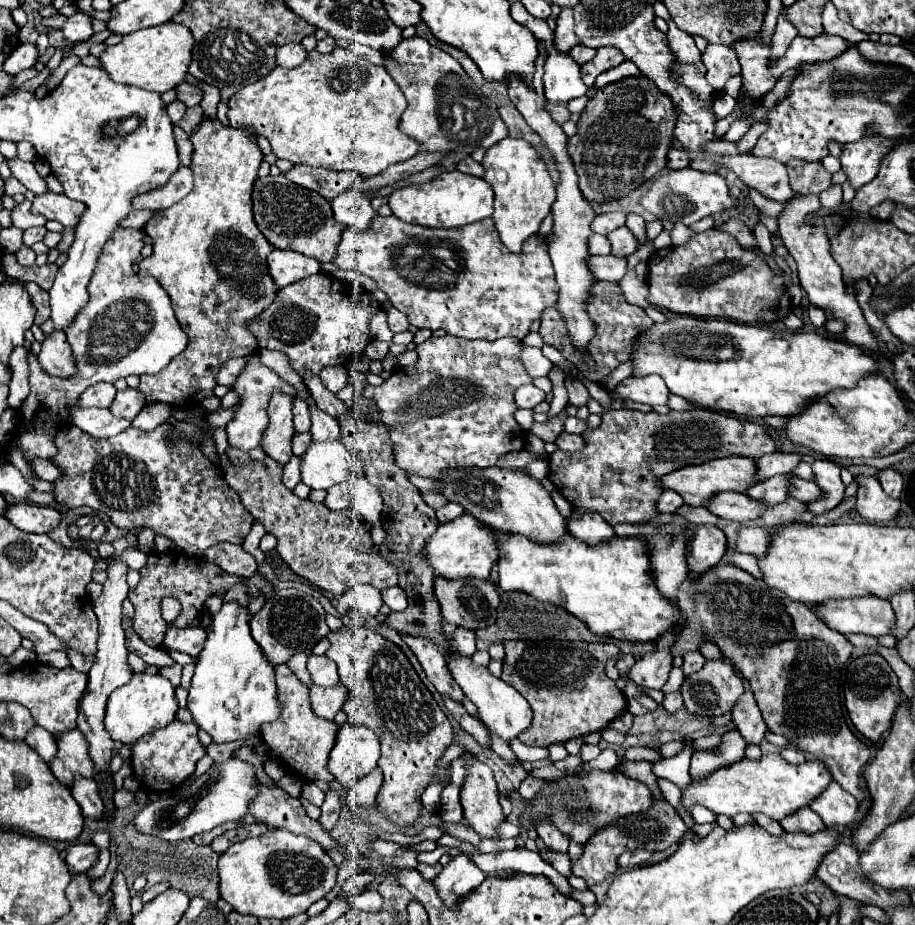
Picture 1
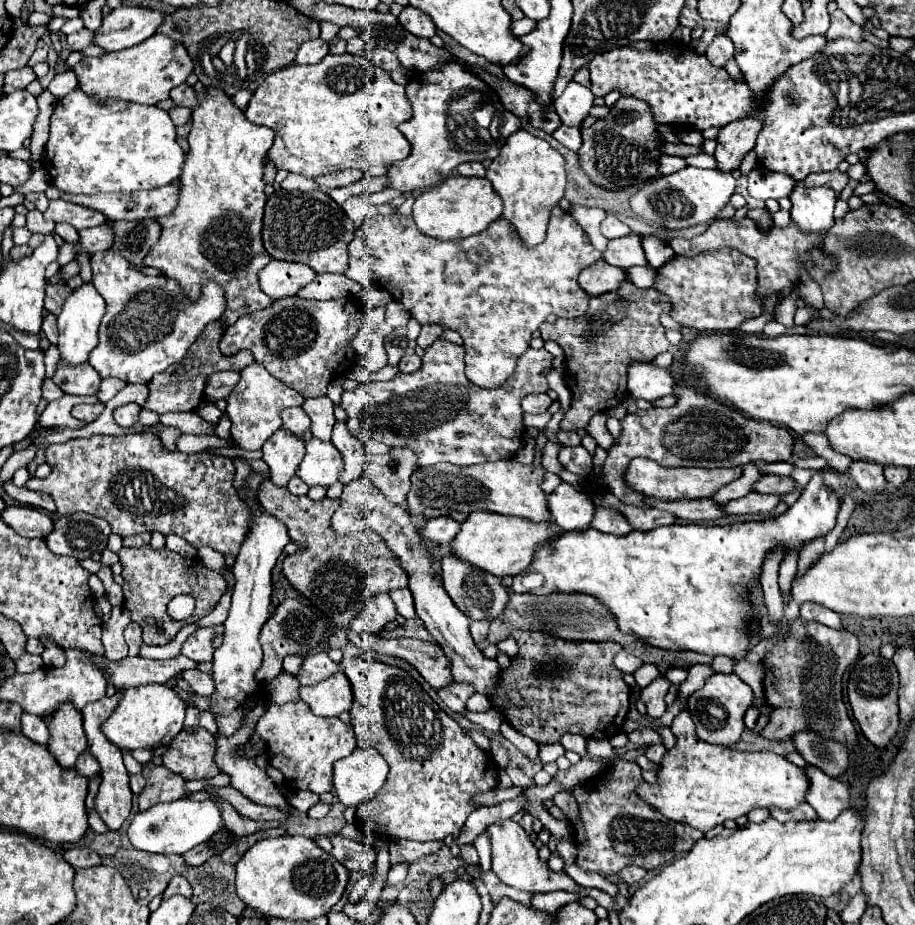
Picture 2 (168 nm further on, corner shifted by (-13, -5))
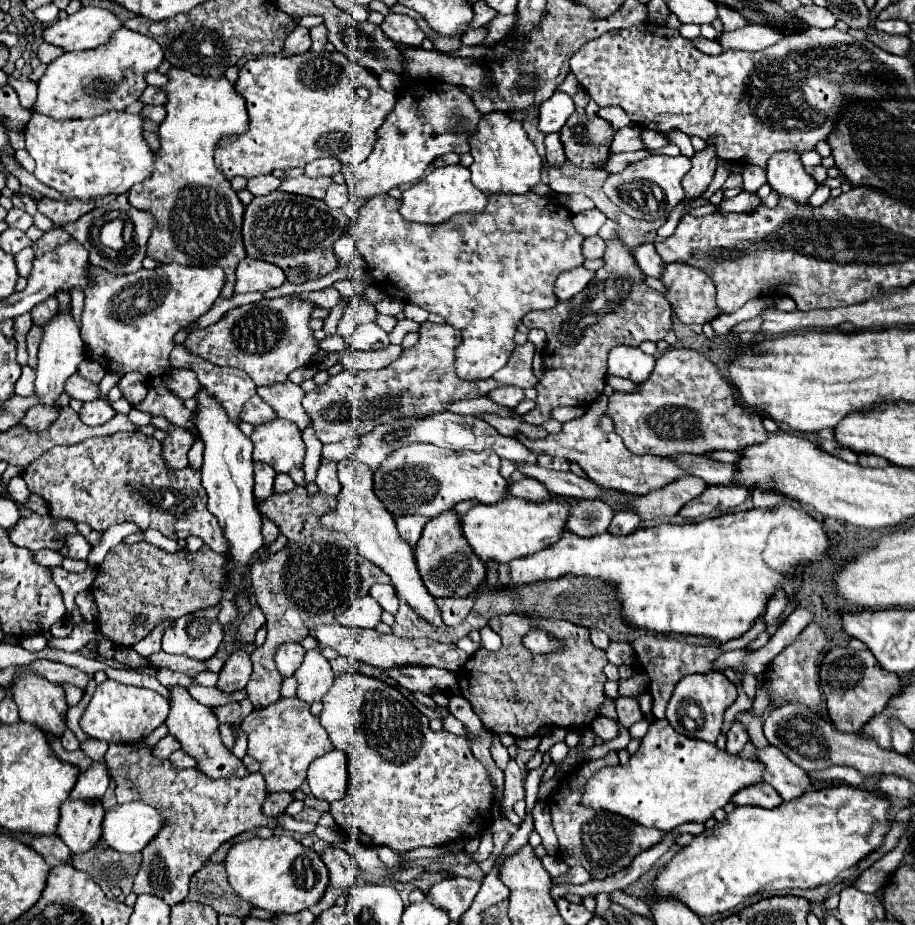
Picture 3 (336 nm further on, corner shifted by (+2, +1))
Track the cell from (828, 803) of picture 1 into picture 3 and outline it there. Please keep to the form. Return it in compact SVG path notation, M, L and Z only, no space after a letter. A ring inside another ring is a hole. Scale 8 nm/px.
M757 748L755 760L765 766L763 780L771 784L783 800L795 800L803 792L811 790L811 780L803 768L797 768L779 748Z

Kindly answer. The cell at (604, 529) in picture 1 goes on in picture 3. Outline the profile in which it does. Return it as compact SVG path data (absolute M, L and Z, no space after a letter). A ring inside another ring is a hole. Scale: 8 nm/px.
M523 478L519 482L509 482L507 486L507 492L511 496L519 496L519 498L525 498L525 500L533 500L533 502L541 502L541 500L547 500L551 498L551 494L545 490L543 484L537 484L535 480L529 480L529 478Z

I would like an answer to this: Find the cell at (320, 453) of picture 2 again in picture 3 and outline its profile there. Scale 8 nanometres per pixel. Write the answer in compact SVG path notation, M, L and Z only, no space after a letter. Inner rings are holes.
M273 418L269 422L257 424L253 434L253 462L265 462L275 468L275 472L289 472L291 468L303 466L305 444L295 424Z

